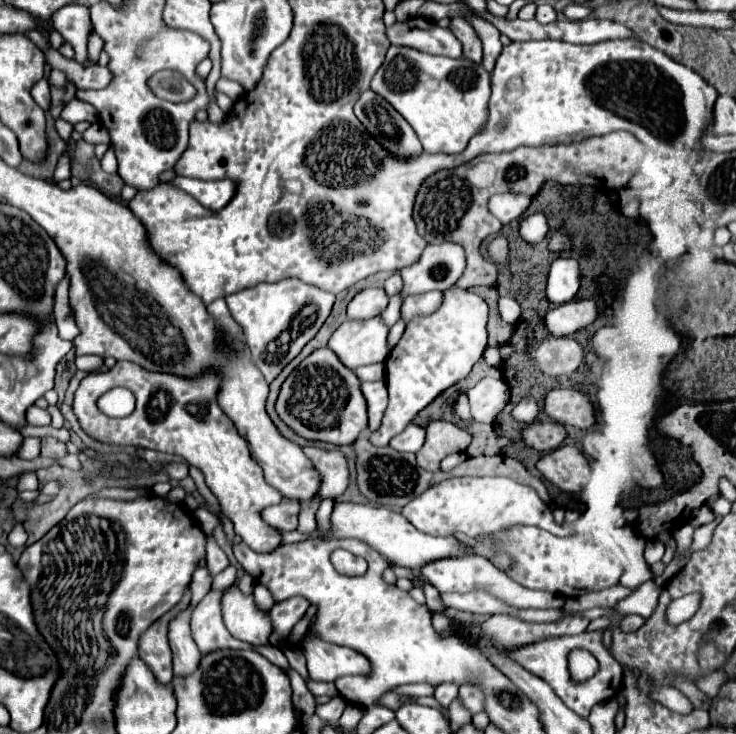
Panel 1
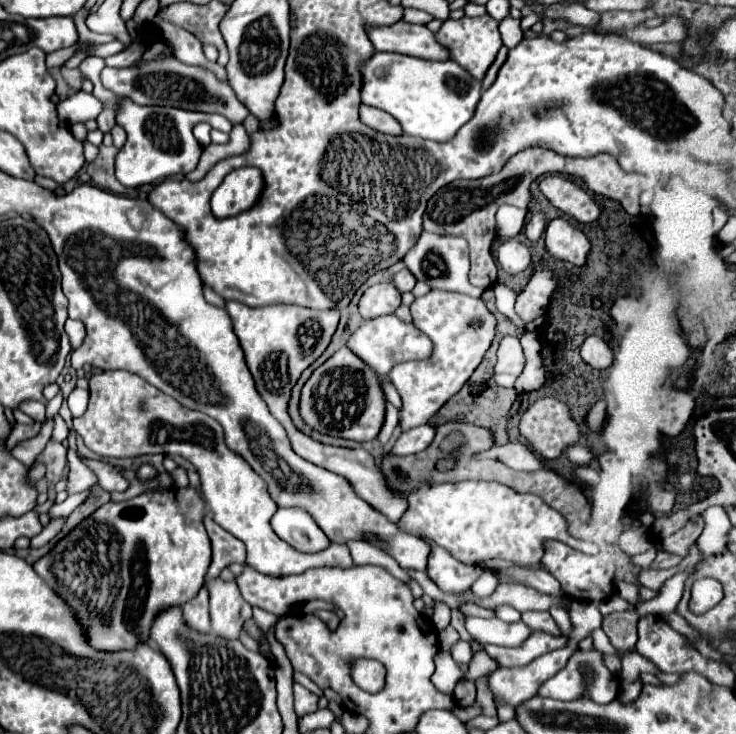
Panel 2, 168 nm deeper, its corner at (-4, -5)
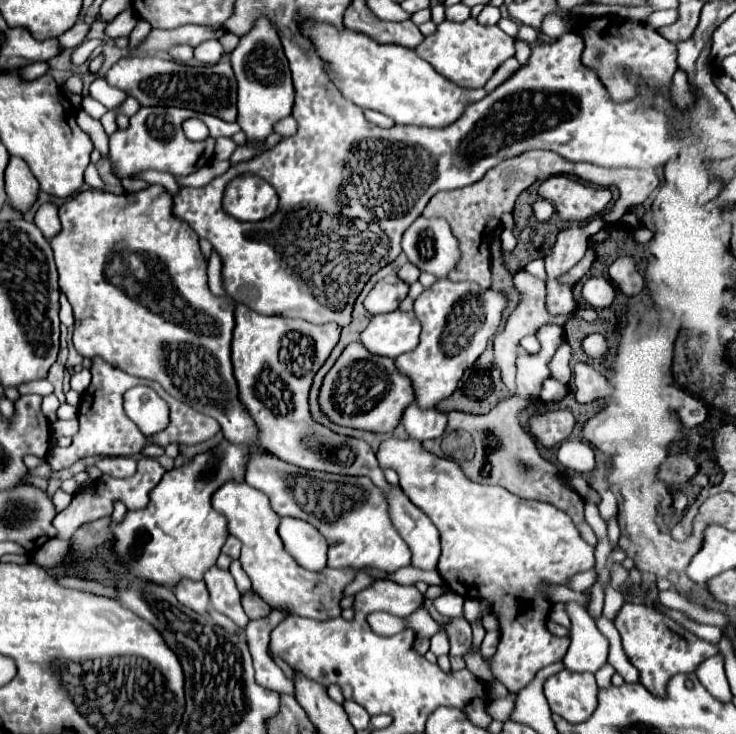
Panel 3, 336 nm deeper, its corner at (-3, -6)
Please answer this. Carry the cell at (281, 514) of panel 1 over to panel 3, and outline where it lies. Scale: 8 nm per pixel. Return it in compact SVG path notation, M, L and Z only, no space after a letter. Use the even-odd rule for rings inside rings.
M281 518L279 536L285 550L311 572L321 572L327 568L327 542L325 538L305 520Z

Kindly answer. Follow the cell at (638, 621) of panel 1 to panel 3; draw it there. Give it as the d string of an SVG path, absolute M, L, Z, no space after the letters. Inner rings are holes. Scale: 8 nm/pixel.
M633 602L623 604L615 620L615 628L621 634L623 650L629 662L639 670L639 684L643 684L653 696L665 696L665 688L671 676L695 672L703 660L719 654L717 644L697 638L681 624L677 628L677 624L671 618L643 604L633 604Z

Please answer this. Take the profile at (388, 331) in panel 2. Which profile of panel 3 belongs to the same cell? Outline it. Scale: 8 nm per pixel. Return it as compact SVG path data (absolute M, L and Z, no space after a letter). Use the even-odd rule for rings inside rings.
M389 312L371 318L369 326L361 332L361 342L371 354L397 358L419 344L421 324L413 312Z

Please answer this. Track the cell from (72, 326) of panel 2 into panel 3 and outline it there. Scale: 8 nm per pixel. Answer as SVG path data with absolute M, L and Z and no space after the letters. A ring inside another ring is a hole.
M61 294L59 296L59 304L61 304L61 310L59 310L59 318L65 326L71 326L73 324L73 312L71 312L71 304L67 302L67 296Z

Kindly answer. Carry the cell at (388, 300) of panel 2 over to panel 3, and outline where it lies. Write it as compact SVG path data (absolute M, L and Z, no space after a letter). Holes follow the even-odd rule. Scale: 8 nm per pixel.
M395 274L385 276L383 280L379 280L375 284L375 288L369 292L369 296L365 298L365 308L371 314L385 314L385 312L393 312L399 308L399 304L405 300L409 292L409 284L401 282L401 278L397 278Z

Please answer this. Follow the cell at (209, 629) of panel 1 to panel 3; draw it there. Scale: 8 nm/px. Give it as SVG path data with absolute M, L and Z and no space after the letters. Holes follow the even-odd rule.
M211 566L205 572L205 582L211 594L211 606L221 614L229 616L237 626L247 626L249 618L241 606L241 594L235 586L233 576L229 570L221 570L219 566Z

